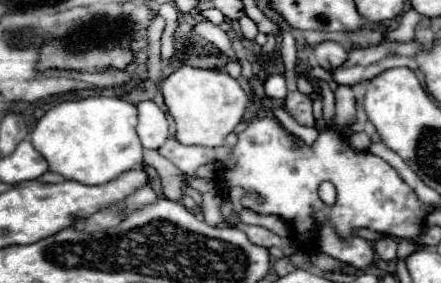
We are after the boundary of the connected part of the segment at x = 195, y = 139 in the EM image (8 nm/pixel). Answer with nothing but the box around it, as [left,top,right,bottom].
[161,64,249,146]

